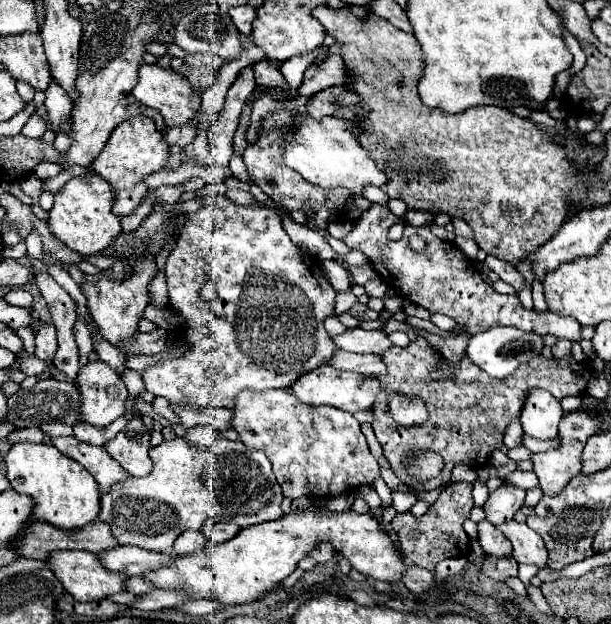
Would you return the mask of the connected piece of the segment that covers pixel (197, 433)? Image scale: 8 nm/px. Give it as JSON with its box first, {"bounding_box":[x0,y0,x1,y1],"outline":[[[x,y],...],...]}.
{"bounding_box":[186,425,239,446],"outline":[[[202,425],[199,428],[187,430],[186,438],[195,444],[205,444],[211,446],[217,438],[229,438],[229,440],[239,440],[239,436],[235,434],[235,430],[227,428],[225,432],[213,432],[213,428],[209,425]]]}

